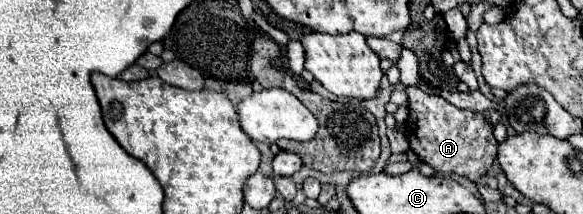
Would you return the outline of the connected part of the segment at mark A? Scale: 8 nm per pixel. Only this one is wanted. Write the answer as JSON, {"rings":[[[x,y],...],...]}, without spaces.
{"rings":[[[408,86],[408,108],[410,114],[406,118],[406,138],[410,142],[410,148],[426,162],[430,164],[436,172],[440,174],[458,174],[464,176],[472,182],[478,182],[494,164],[496,160],[496,138],[494,138],[494,126],[488,122],[488,118],[482,112],[472,112],[472,110],[460,110],[442,96],[432,96],[422,92],[418,86]]]}

